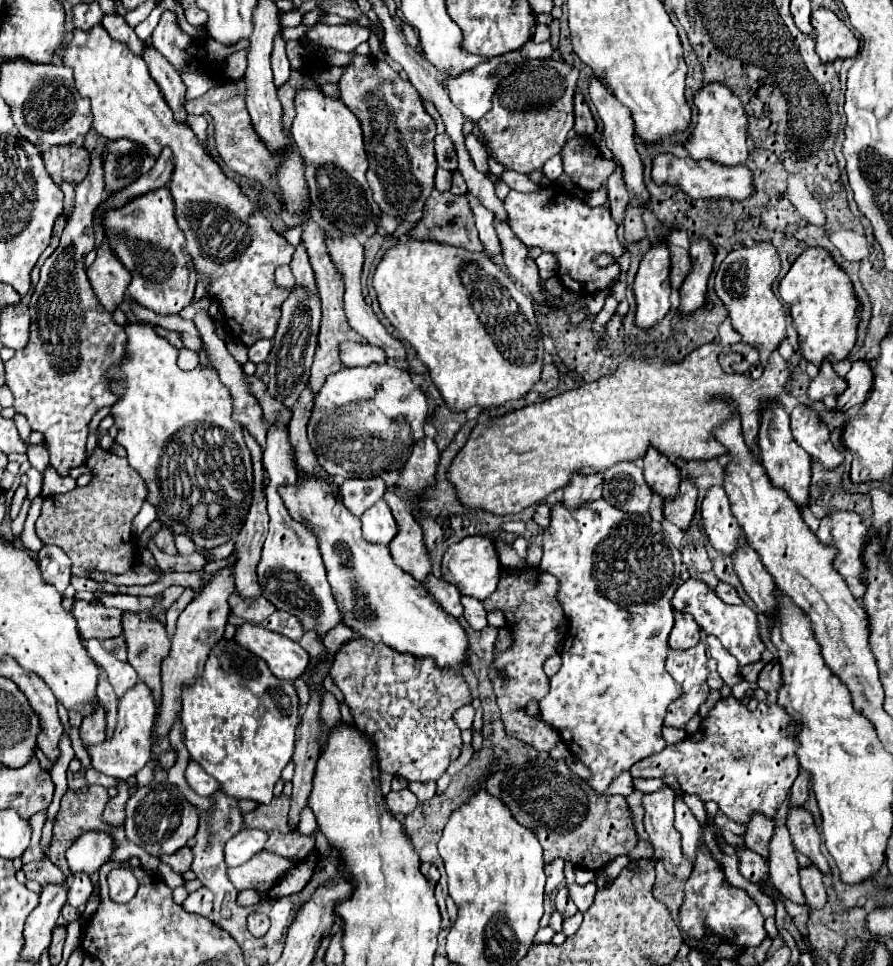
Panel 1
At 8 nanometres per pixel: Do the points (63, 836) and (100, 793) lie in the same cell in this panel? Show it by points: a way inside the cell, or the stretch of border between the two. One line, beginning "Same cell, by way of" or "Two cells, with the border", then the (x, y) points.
Same cell, by way of (83, 816)

